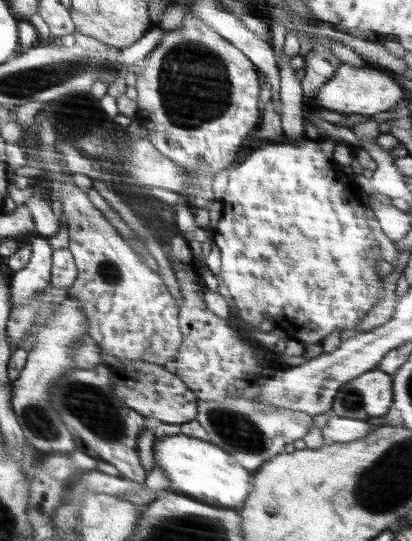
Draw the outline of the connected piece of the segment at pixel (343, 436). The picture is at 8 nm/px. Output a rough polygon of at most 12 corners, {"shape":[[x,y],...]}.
{"shape":[[339,416],[320,421],[325,444],[351,442],[375,430],[376,422]]}

